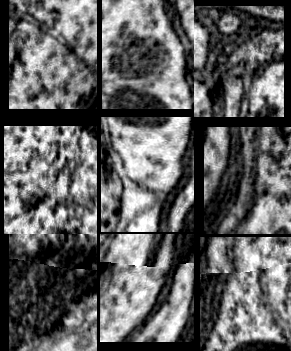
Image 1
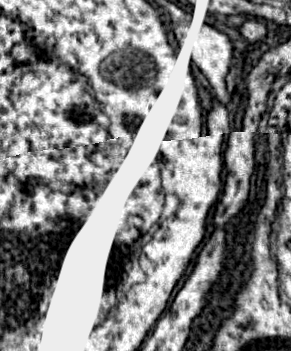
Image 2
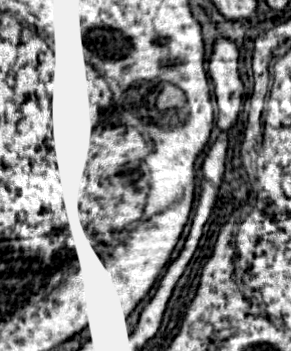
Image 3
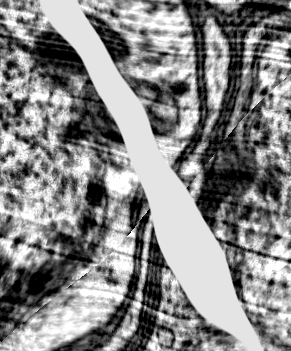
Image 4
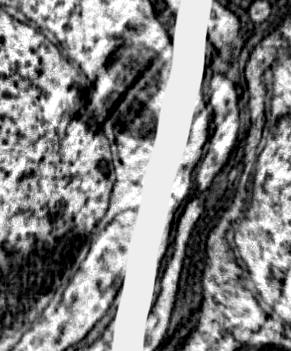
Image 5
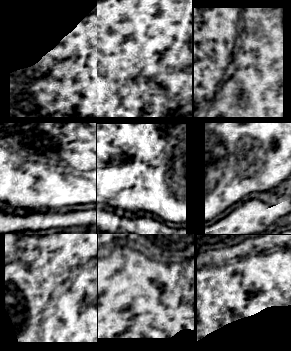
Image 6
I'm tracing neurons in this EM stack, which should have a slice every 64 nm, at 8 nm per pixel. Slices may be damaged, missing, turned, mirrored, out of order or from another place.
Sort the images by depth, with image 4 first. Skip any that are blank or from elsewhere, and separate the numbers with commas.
4, 3, 6, 5, 1, 2

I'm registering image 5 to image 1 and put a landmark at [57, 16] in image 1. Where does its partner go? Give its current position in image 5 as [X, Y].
[51, 17]

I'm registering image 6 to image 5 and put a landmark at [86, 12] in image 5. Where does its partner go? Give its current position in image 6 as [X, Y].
[265, 102]

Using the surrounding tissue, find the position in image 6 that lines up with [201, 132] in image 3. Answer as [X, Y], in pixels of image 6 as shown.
[172, 210]

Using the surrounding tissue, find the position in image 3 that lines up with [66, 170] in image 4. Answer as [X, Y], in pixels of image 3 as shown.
[92, 161]

